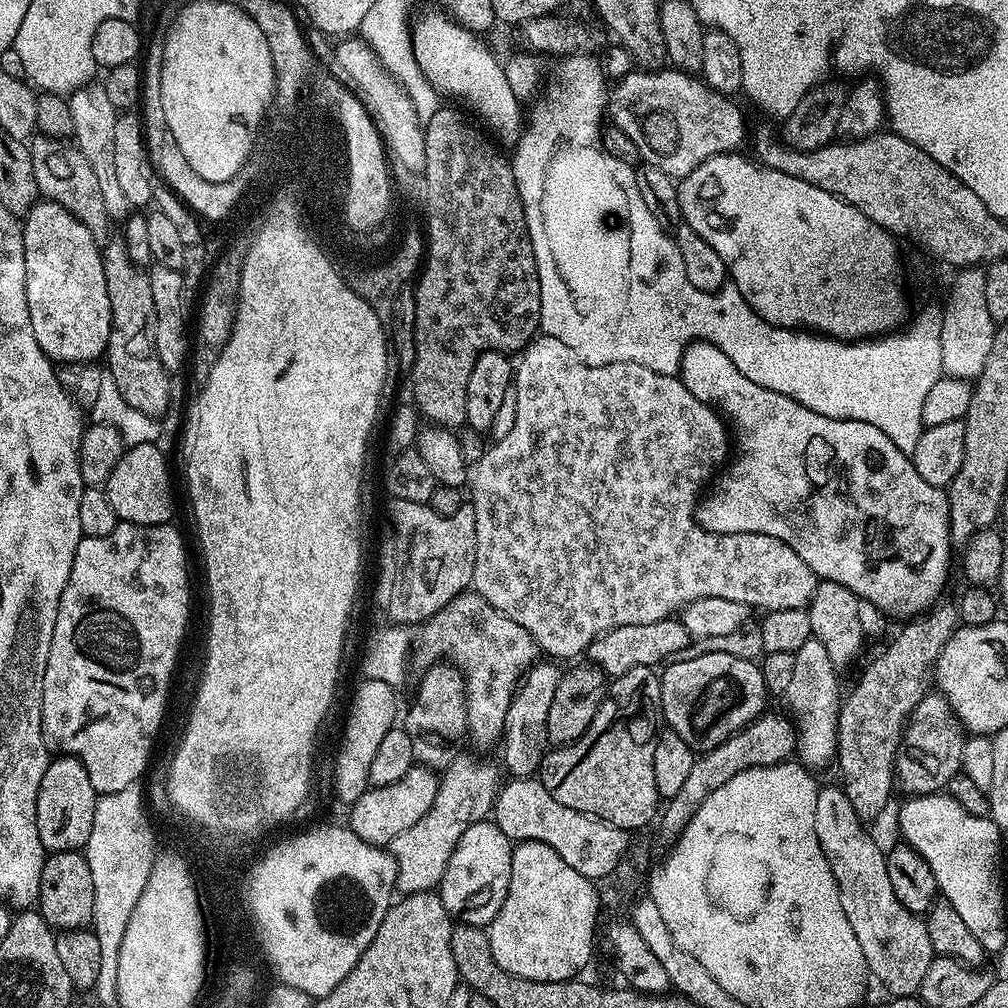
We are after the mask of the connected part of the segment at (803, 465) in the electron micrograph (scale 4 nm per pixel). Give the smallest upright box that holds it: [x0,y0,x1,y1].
[678,340,953,618]

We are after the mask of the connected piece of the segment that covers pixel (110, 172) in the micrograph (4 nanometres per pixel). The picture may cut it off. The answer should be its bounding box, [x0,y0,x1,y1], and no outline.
[67,82,130,221]

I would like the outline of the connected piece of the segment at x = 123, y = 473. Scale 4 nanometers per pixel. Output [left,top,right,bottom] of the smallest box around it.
[102,443,172,524]

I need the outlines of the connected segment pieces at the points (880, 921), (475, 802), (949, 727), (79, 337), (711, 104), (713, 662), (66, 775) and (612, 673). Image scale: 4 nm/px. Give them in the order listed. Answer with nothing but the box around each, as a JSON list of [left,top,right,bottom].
[[814,787,934,997],[390,754,502,894],[894,690,966,796],[23,199,112,365],[606,70,744,178],[659,650,766,752],[36,755,98,853],[586,618,690,678]]

